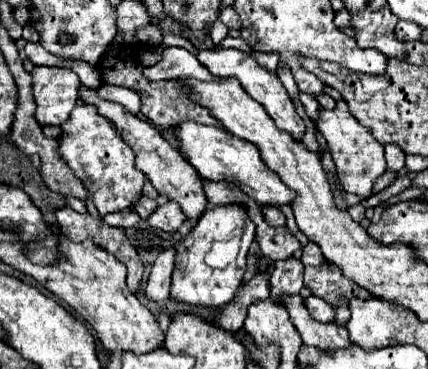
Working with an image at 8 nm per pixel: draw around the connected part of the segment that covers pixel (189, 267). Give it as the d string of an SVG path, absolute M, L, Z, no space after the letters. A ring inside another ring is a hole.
M211 207L203 213L197 225L175 245L175 269L171 275L171 299L177 303L191 303L191 305L205 305L205 307L223 307L227 305L237 289L241 287L243 273L245 273L245 257L255 237L255 225L251 225L251 219L247 219L247 213L243 207ZM231 237L241 239L241 251L235 263L231 263L227 269L211 269L205 265L205 253L211 249L215 241L227 241Z

